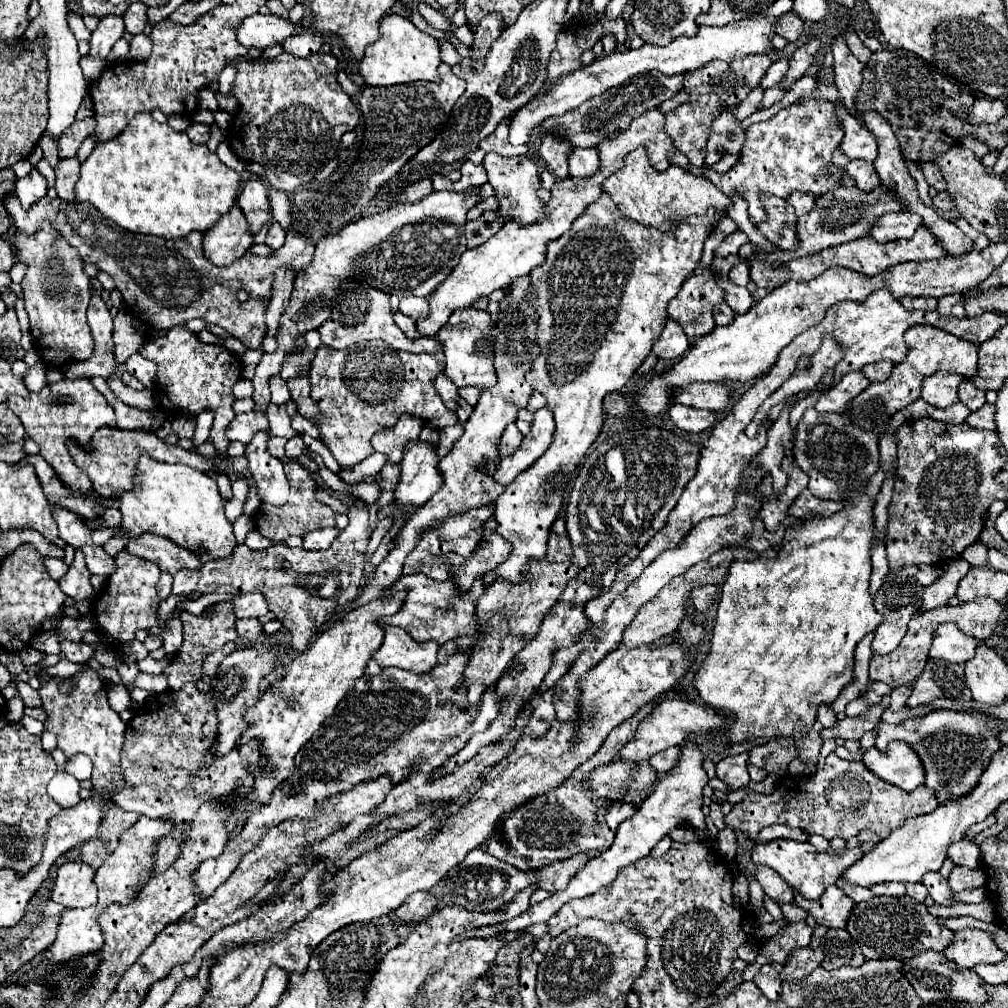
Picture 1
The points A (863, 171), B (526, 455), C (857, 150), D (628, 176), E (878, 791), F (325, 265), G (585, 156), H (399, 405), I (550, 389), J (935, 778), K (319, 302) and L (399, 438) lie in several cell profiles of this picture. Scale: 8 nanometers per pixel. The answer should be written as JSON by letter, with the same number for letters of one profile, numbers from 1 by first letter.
{"A":1,"B":2,"C":3,"D":4,"E":5,"F":6,"G":7,"H":8,"I":9,"J":10,"K":6,"L":11}

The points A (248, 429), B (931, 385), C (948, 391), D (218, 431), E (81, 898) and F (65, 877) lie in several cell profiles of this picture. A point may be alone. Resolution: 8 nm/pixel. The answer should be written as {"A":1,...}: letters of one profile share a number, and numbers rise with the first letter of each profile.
{"A":1,"B":2,"C":2,"D":3,"E":4,"F":4}

